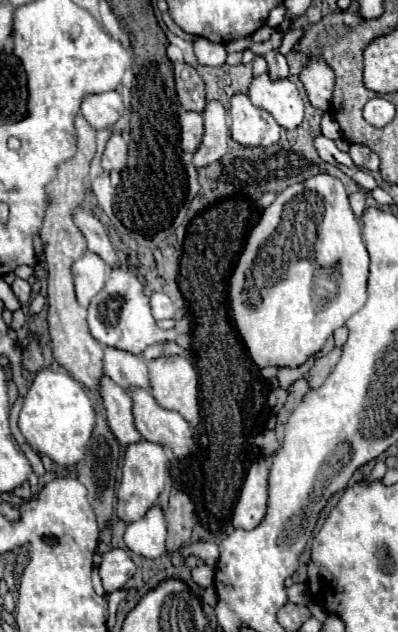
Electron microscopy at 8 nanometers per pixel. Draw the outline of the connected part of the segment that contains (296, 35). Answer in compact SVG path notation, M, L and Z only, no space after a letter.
M292 30L290 34L286 34L286 36L284 36L284 40L282 40L282 44L280 44L280 48L278 48L278 52L286 56L286 54L294 48L294 44L300 40L302 32L304 32L304 30Z

